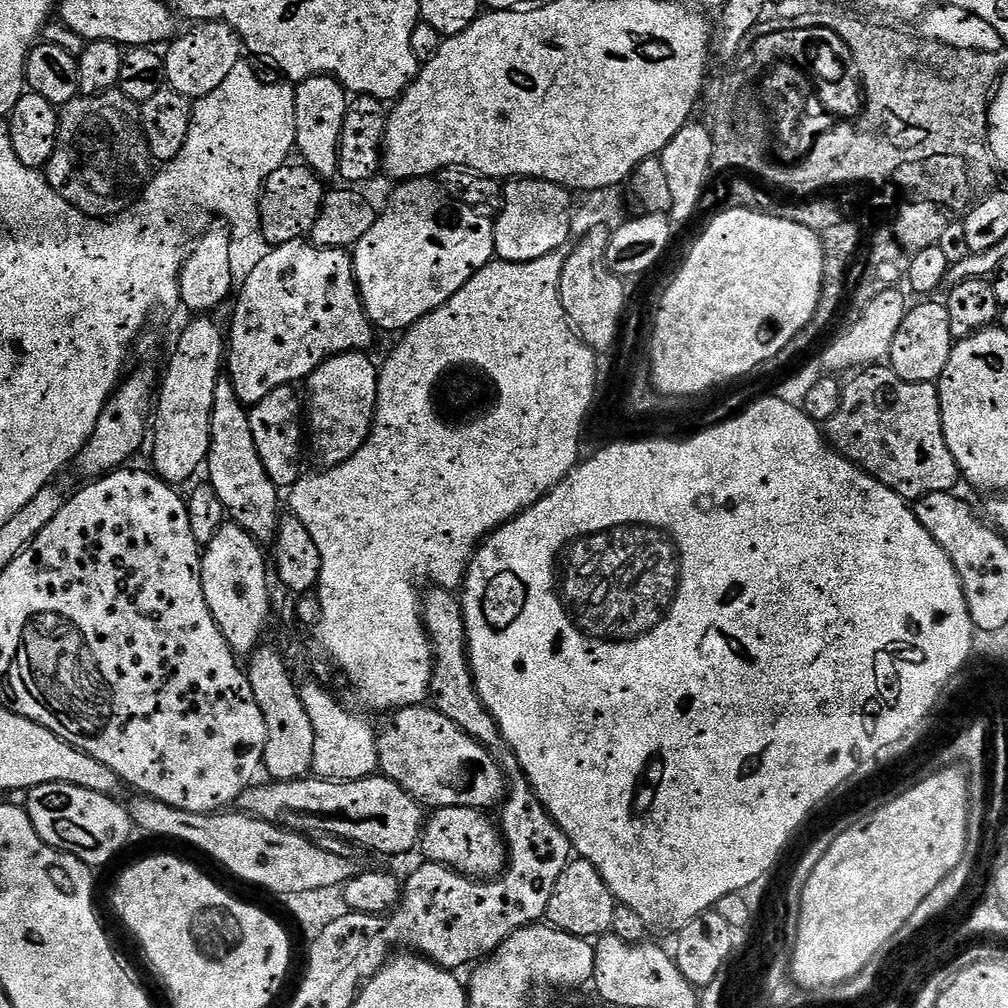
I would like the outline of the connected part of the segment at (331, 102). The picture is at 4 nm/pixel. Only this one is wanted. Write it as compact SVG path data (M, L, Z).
M311 76L295 85L294 118L296 146L299 158L321 178L335 177L340 166L340 139L344 119L350 107L350 96L344 85L332 76Z

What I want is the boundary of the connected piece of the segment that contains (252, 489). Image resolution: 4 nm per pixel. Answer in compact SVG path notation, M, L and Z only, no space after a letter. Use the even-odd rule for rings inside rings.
M222 374L214 392L214 406L211 412L211 449L206 461L206 472L208 468L210 474L208 482L218 494L231 523L236 524L242 530L246 530L261 546L268 546L275 541L276 527L280 524L282 515L280 500L282 504L282 496L276 484L266 474L261 459L258 458L257 448L254 446L253 431L250 430L248 413L249 409L238 398L232 380L226 374Z

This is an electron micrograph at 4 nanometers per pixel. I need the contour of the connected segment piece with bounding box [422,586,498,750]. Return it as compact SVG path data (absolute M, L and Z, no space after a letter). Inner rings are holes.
M432 586L427 589L422 600L424 629L428 631L428 638L432 641L432 655L434 657L430 700L438 711L446 714L446 718L450 718L450 722L457 724L467 736L474 737L485 748L492 750L495 749L496 740L498 744L496 720L491 712L485 709L484 703L480 701L476 683L472 681L472 666L468 663L468 635L464 629L464 606L457 597L455 600L452 596L455 595L449 589Z

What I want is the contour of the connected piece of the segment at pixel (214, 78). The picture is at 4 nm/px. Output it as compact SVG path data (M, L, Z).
M200 22L189 28L192 29L185 36L177 35L167 45L168 52L163 53L164 79L167 87L178 90L178 94L195 102L218 90L218 86L226 82L230 70L234 70L234 66L241 63L242 41L239 34L228 24Z

